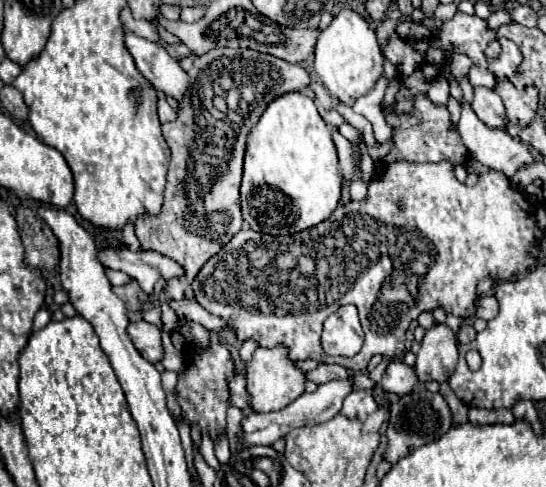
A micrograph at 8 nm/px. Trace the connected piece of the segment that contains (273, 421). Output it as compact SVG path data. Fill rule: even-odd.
M352 377L328 381L328 383L318 385L318 389L314 393L302 393L294 403L290 403L288 407L284 407L280 411L248 415L244 419L244 423L242 423L242 441L244 441L244 445L246 447L252 447L252 445L272 445L276 439L284 437L288 431L292 431L296 427L318 425L318 423L324 423L324 421L332 419L336 413L340 413L346 395L350 395L354 391L352 385L354 385Z

